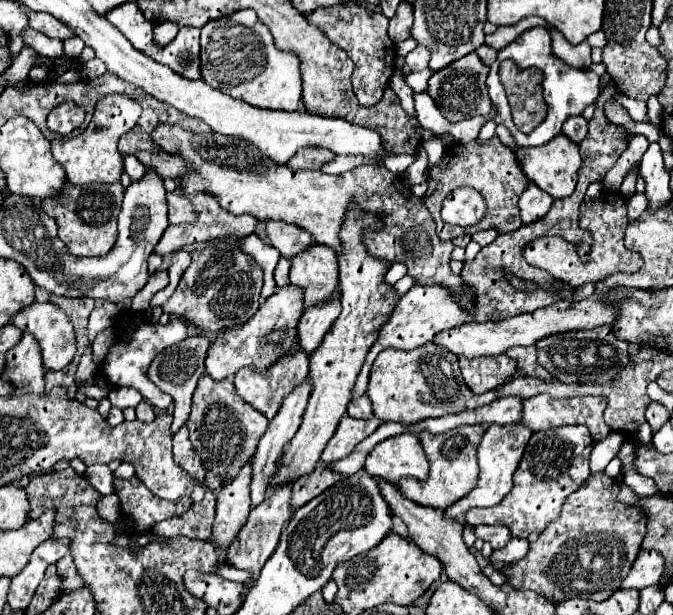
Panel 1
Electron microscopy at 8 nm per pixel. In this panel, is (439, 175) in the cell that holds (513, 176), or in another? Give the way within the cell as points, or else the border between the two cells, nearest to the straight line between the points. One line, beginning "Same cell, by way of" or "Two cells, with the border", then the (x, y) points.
Same cell, by way of (508, 179)

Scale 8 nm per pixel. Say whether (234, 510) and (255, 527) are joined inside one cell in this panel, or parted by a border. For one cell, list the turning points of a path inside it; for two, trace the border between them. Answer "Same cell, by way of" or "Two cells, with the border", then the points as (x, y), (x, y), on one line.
Two cells, with the border (224, 553), (234, 543), (240, 530), (244, 528), (245, 523), (248, 521), (251, 507)

